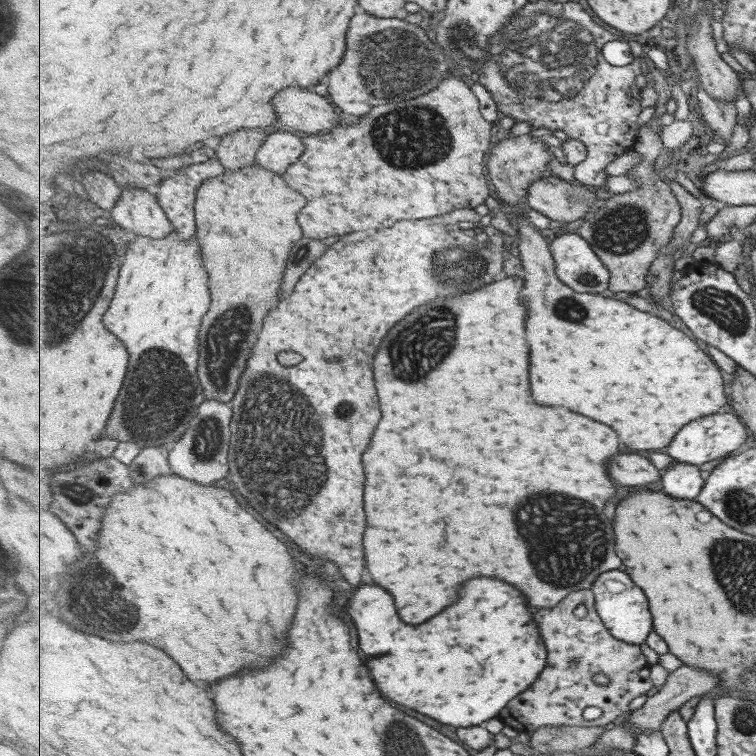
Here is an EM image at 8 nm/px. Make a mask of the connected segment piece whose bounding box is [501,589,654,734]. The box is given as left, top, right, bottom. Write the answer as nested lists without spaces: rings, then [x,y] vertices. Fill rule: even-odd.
[[[592,589],[571,592],[567,598],[559,603],[555,608],[539,610],[537,612],[537,624],[541,624],[541,632],[545,632],[545,644],[548,648],[548,666],[545,667],[541,678],[529,692],[517,696],[511,708],[505,708],[501,712],[501,720],[504,726],[511,726],[520,732],[526,731],[528,734],[534,733],[538,728],[543,727],[565,727],[565,726],[609,726],[615,725],[623,718],[627,717],[631,710],[629,704],[647,694],[653,688],[652,669],[647,663],[645,654],[641,648],[635,644],[628,644],[623,640],[613,636],[608,626],[602,620],[596,608],[596,596]],[[584,604],[587,608],[587,615],[583,618],[575,616],[575,608]],[[597,674],[609,676],[609,685],[599,685],[595,682]],[[587,706],[597,706],[602,709],[602,714],[595,720],[585,720],[583,712]]]

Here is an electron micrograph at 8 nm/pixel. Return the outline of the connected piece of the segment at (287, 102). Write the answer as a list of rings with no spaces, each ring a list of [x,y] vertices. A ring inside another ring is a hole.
[[[289,87],[273,99],[277,109],[278,126],[284,124],[307,135],[329,133],[342,123],[350,124],[357,117],[337,114],[329,97],[316,94],[311,89]]]

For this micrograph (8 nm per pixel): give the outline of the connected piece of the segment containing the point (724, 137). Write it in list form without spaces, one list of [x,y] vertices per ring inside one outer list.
[[[699,79],[696,88],[698,105],[702,113],[702,119],[708,124],[715,136],[715,142],[727,143],[733,138],[735,126],[737,126],[737,108],[735,102],[721,102],[717,98],[711,98],[707,88]]]

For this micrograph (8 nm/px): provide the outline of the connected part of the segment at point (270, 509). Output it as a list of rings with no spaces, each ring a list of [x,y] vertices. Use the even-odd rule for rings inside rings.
[[[459,209],[451,211],[447,215],[435,217],[432,219],[421,220],[405,220],[405,222],[397,221],[395,226],[391,228],[383,228],[383,230],[367,230],[367,232],[353,232],[348,235],[341,236],[339,242],[335,242],[327,254],[323,258],[319,258],[309,272],[299,280],[295,292],[285,298],[281,302],[281,306],[277,306],[265,322],[265,328],[255,344],[253,356],[249,360],[249,368],[245,370],[245,376],[241,378],[241,388],[235,396],[235,400],[231,402],[235,416],[231,422],[231,430],[233,430],[233,438],[231,438],[231,449],[229,449],[230,462],[230,479],[232,480],[236,493],[243,494],[249,504],[263,514],[263,518],[267,518],[271,524],[275,524],[283,534],[287,534],[295,544],[299,544],[305,554],[313,555],[313,558],[327,558],[331,562],[337,564],[339,572],[343,578],[352,587],[357,587],[361,584],[361,576],[365,572],[365,548],[363,548],[363,536],[365,536],[365,528],[367,528],[367,516],[365,516],[365,466],[363,466],[363,454],[367,452],[371,438],[379,426],[381,420],[381,408],[379,408],[379,396],[377,396],[377,388],[375,388],[375,370],[373,370],[373,358],[383,342],[383,338],[389,334],[391,328],[395,328],[401,320],[405,320],[413,310],[417,310],[419,306],[425,306],[433,300],[439,298],[439,280],[435,278],[433,272],[433,257],[441,250],[450,248],[453,238],[449,234],[449,226],[459,224],[459,222],[479,222],[481,214],[477,214],[474,209]],[[281,352],[299,352],[303,356],[303,362],[293,366],[293,368],[285,368],[283,364],[279,364],[277,356]]]

